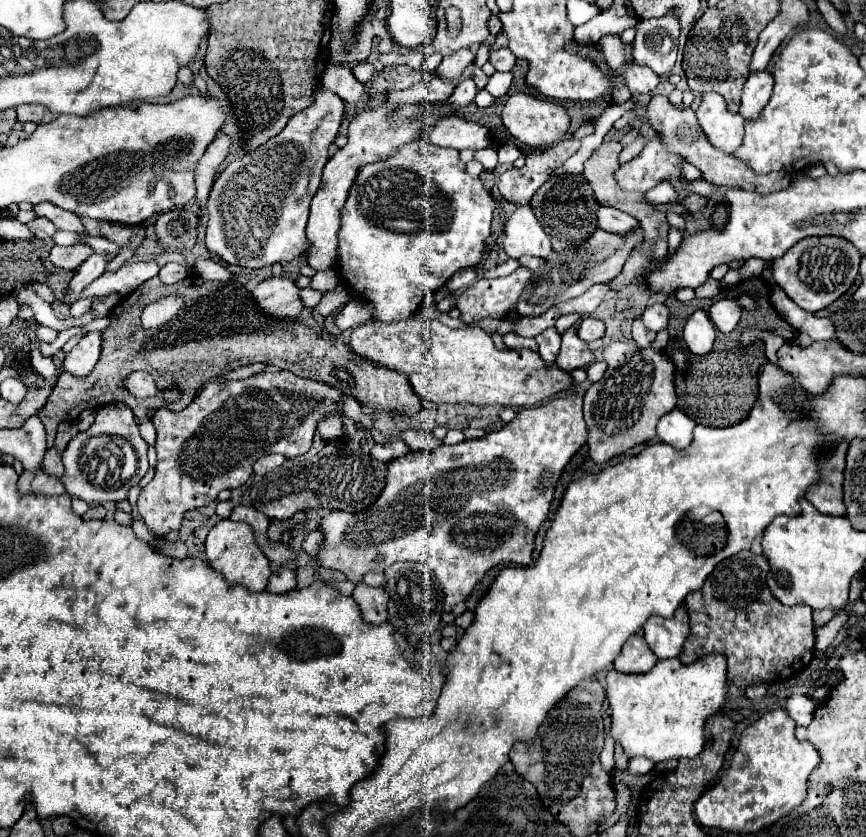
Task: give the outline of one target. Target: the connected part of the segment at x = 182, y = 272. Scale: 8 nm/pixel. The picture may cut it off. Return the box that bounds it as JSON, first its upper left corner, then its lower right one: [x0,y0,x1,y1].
[158,264,188,284]

